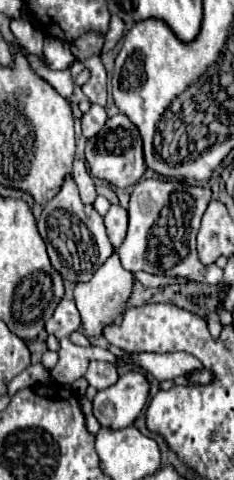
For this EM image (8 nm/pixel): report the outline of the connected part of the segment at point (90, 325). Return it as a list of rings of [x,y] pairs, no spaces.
[[[117,251],[95,271],[89,283],[75,285],[75,305],[81,313],[81,325],[89,337],[95,337],[95,339],[101,337],[103,327],[111,325],[125,311],[127,299],[131,295],[131,287],[133,287],[133,273],[121,267]]]

